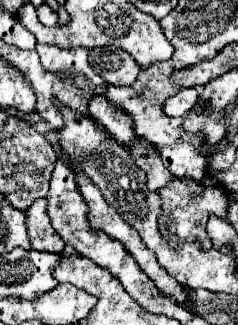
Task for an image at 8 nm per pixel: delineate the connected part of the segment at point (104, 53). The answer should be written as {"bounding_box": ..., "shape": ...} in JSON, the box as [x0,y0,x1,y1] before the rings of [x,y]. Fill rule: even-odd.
{"bounding_box":[89,46,141,86],"shape":[[[111,46],[93,48],[89,52],[89,64],[93,64],[95,72],[113,86],[133,86],[141,72],[137,62],[125,50]]]}

